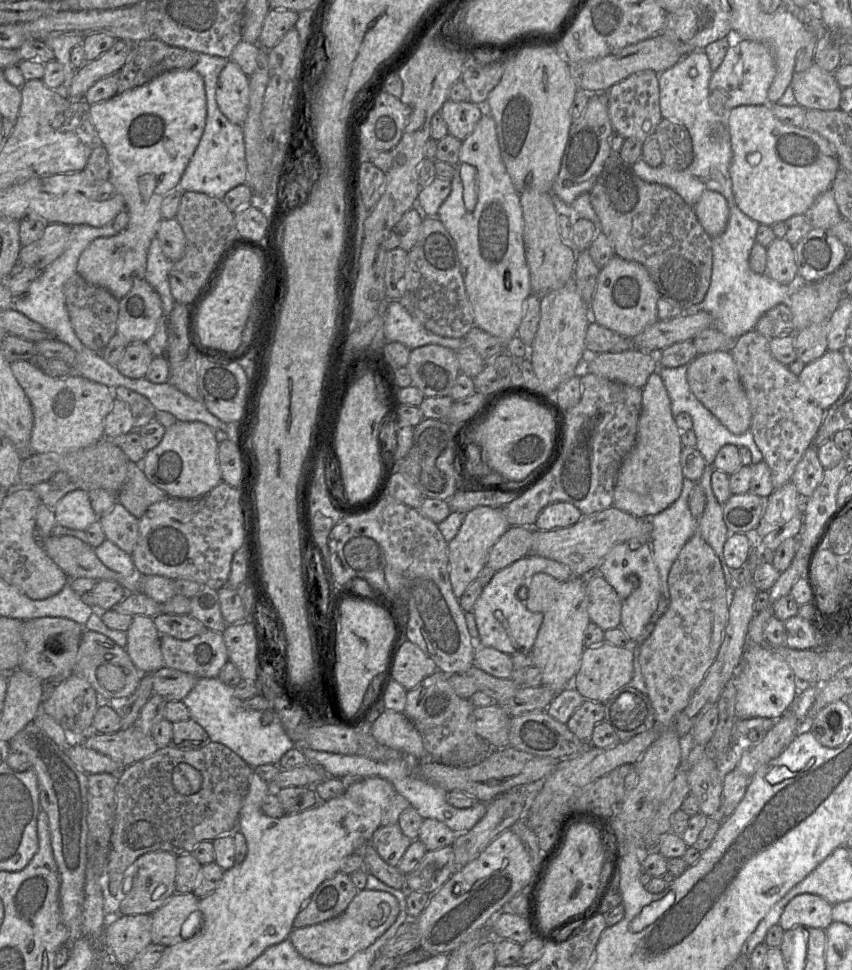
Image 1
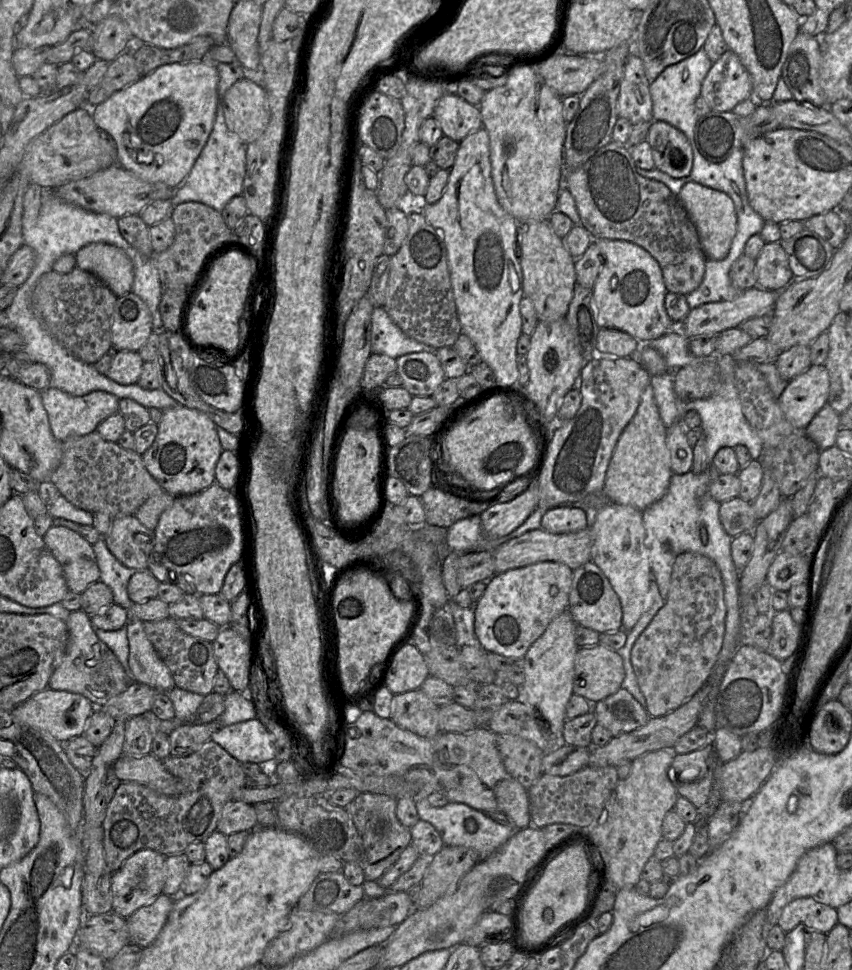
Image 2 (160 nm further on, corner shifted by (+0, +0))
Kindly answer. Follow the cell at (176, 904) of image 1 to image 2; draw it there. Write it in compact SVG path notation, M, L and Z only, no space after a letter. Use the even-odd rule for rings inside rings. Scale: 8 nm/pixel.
M160 894L127 917L129 944L150 946L165 925L173 904L174 897Z

